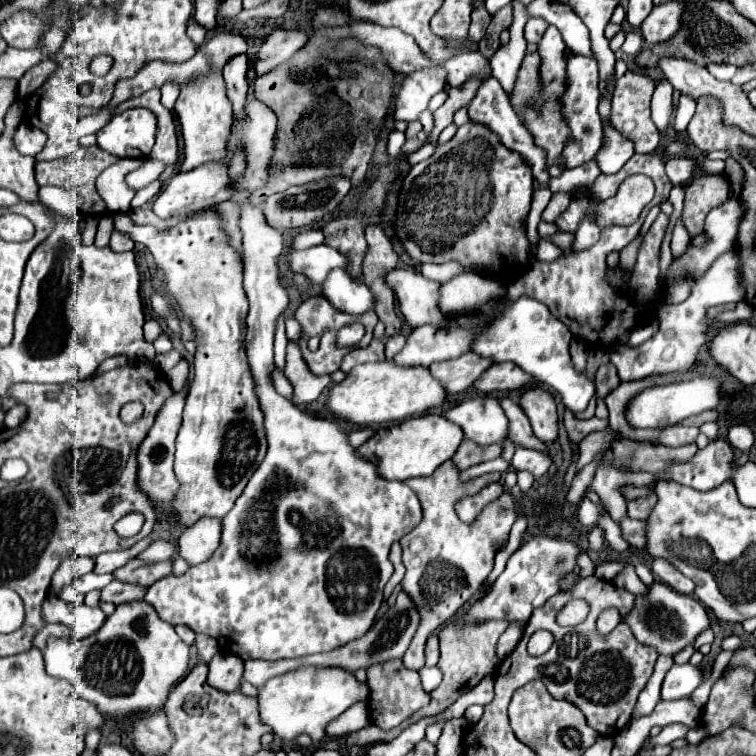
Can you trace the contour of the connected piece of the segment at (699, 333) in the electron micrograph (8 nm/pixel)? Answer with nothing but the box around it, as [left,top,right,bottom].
[610,251,744,381]

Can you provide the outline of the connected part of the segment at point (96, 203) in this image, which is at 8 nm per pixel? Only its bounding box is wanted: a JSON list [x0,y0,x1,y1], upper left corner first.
[36,145,116,217]

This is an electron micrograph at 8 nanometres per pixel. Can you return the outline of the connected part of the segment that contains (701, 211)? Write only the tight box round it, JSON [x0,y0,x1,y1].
[684,175,728,235]

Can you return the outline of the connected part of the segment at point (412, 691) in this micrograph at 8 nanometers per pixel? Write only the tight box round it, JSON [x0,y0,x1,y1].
[368,659,430,731]

